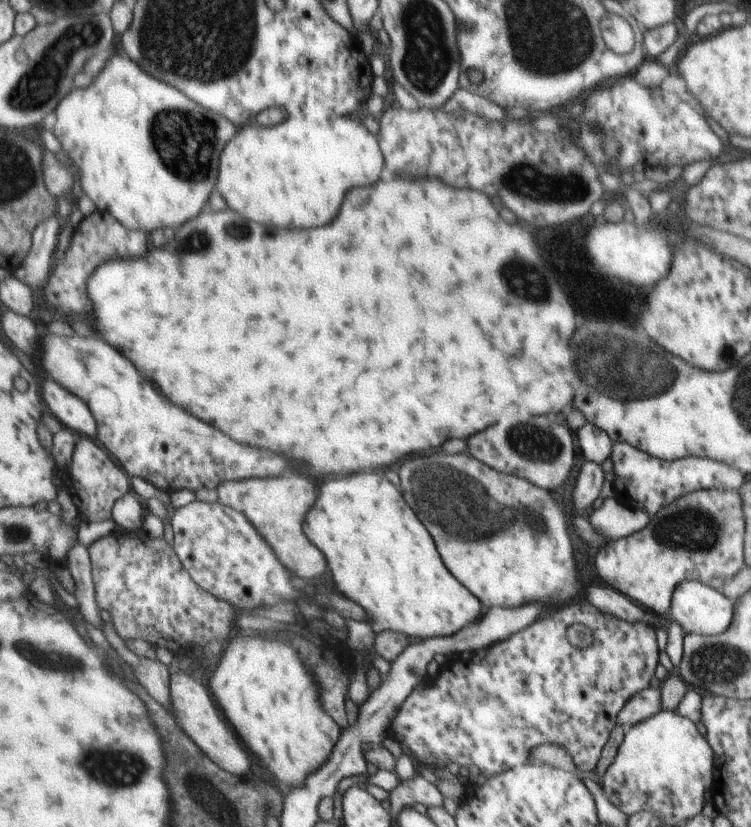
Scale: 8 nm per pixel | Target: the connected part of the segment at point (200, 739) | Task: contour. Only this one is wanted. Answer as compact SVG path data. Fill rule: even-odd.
M180 670L170 676L170 697L173 699L173 716L181 724L181 728L193 738L193 742L223 770L241 776L249 772L251 760L245 752L245 746L237 738L231 724L223 718L221 710L215 704L213 694L207 686L203 686L199 680L195 680L186 670Z

